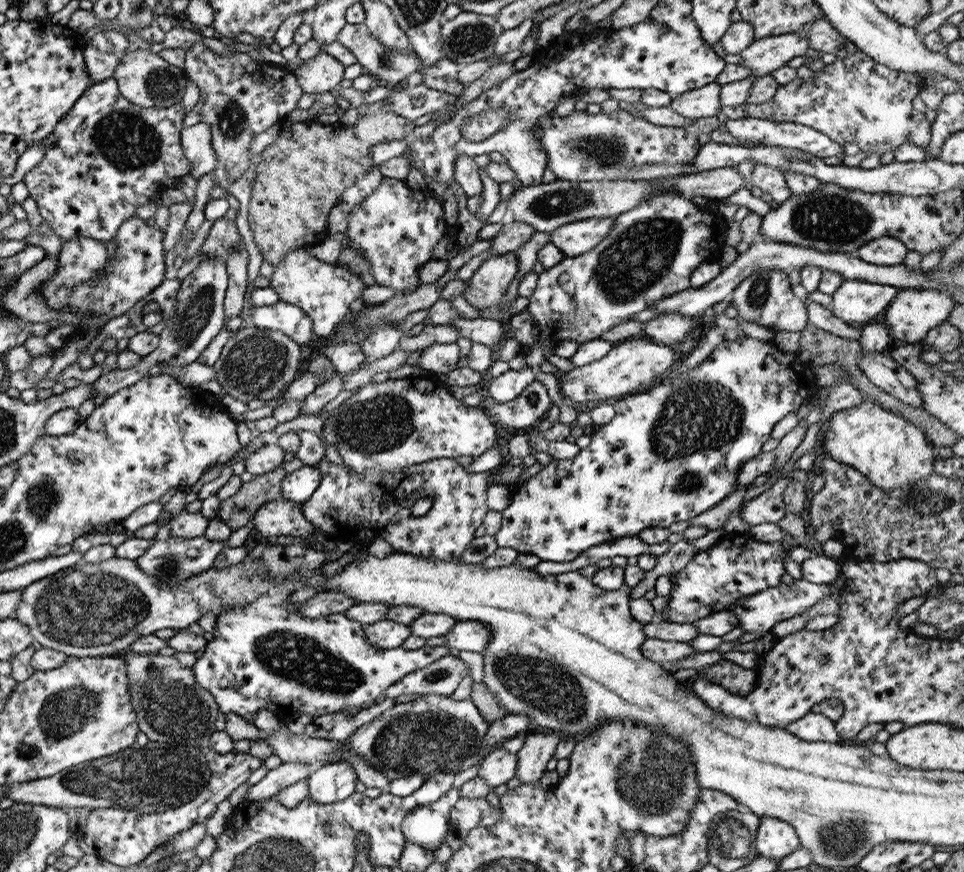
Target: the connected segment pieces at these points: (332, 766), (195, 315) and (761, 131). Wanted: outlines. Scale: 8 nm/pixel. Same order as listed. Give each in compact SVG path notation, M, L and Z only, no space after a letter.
M347 761L320 764L307 776L308 798L319 804L350 800L357 776Z
M207 257L201 259L197 266L180 282L175 298L174 313L167 321L165 329L158 334L155 350L152 350L132 367L102 372L99 378L90 383L94 390L94 397L91 399L95 400L96 398L95 404L100 405L107 396L146 377L151 366L157 362L164 361L175 369L191 364L222 329L224 323L223 300L227 279L226 265Z
M743 117L736 120L727 119L724 125L733 137L733 140L736 138L739 142L754 142L755 144L764 144L769 147L797 148L797 150L807 152L821 160L839 155L843 156L844 152L843 147L833 142L828 136L812 128L795 123Z

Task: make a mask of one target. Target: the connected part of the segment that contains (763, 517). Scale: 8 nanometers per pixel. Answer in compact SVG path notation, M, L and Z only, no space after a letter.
M790 478L775 481L768 490L761 492L751 502L743 504L743 508L739 510L741 521L751 528L762 523L776 524L781 520L786 513L783 503L783 490L789 481Z

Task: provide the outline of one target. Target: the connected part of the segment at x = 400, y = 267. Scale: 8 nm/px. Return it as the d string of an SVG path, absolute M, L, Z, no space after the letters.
M383 177L377 188L349 213L343 241L347 248L358 250L369 260L375 285L393 289L393 292L402 292L404 295L405 290L415 290L421 284L417 278L417 269L423 263L432 260L431 249L449 226L443 221L441 209L438 200L433 198L426 187L413 191L404 183L404 179L395 180Z

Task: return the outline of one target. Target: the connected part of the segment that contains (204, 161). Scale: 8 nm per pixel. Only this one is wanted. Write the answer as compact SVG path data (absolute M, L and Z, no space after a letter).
M199 121L180 132L183 156L191 162L191 175L197 180L202 174L211 173L217 166L215 153L210 144L210 128L206 122Z

